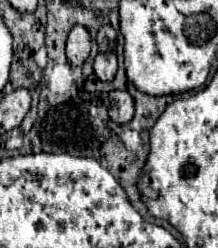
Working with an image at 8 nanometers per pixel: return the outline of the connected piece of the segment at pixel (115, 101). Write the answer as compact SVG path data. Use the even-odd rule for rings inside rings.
M123 89L123 91L111 91L109 93L109 117L115 123L127 123L133 119L135 113L135 101L133 97Z

